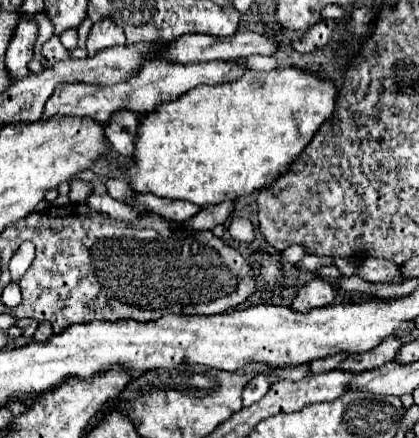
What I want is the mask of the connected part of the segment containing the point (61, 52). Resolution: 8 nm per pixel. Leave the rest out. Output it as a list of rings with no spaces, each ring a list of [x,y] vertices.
[[[54,34],[48,42],[44,42],[44,46],[42,46],[42,64],[44,66],[52,66],[58,60],[66,60],[66,58],[70,58],[70,56],[68,56],[68,50],[62,46],[58,34]]]

